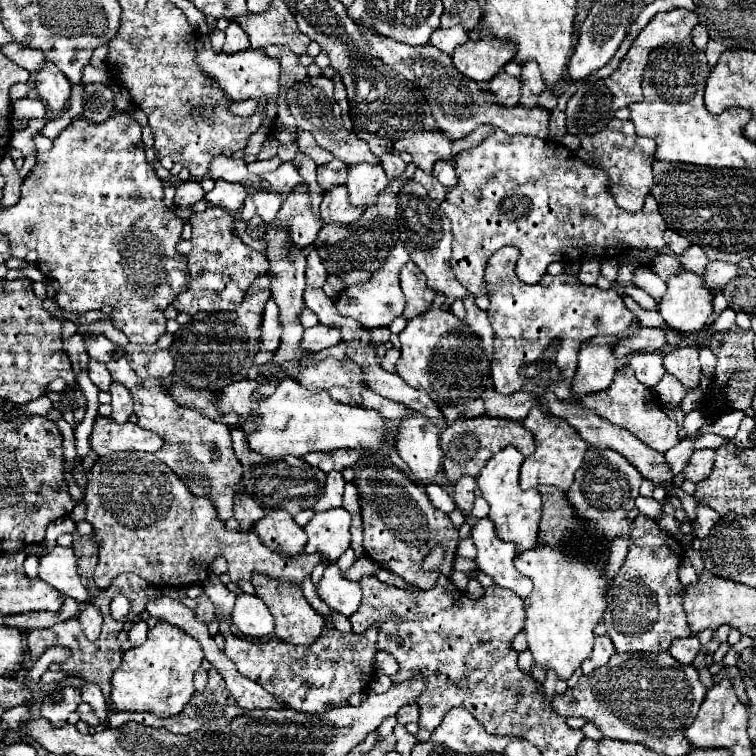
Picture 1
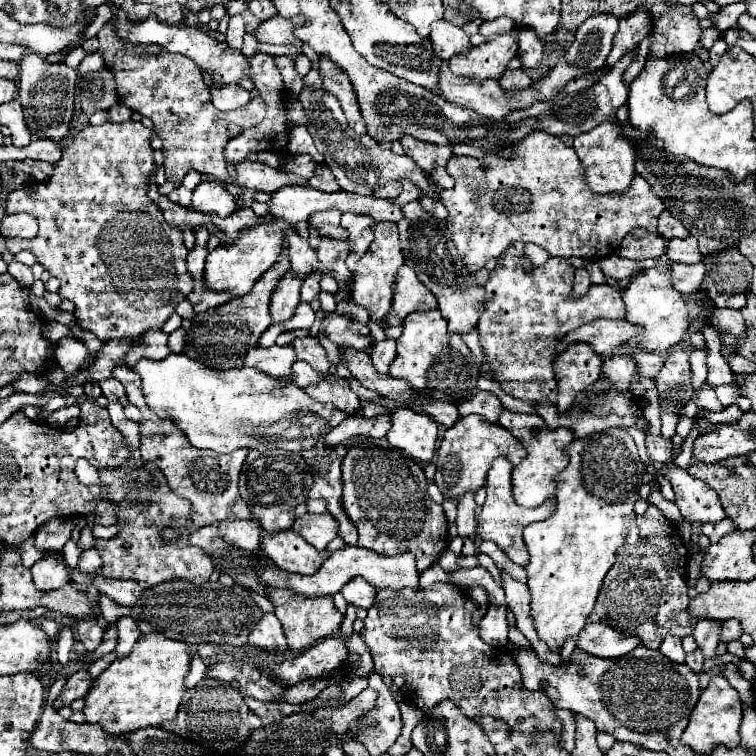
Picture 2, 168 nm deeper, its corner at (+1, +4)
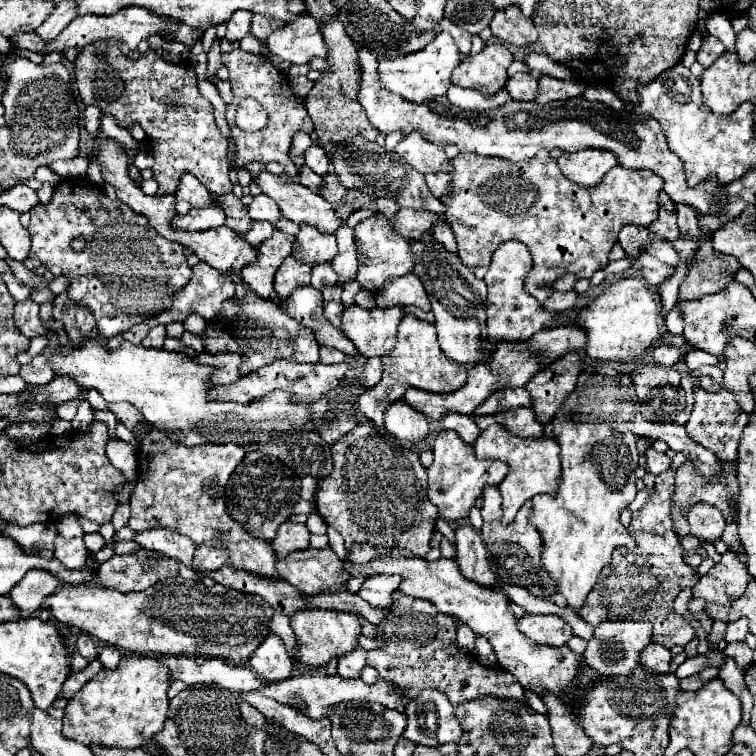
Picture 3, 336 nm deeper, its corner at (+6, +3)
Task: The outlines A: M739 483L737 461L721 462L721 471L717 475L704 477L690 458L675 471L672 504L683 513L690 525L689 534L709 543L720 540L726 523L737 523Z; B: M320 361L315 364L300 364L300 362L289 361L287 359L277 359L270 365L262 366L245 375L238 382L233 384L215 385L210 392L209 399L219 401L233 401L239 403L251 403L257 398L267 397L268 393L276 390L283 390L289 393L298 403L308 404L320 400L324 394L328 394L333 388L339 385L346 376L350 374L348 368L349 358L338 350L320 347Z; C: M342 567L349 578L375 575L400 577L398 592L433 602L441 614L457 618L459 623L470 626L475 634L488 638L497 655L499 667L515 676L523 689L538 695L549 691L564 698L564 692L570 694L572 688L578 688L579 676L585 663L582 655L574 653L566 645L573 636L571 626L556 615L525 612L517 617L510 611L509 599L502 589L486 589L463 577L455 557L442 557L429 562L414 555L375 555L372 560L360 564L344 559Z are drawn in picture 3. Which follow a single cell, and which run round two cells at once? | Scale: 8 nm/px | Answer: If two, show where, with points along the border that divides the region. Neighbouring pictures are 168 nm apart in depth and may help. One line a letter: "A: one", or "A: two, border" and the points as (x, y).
A: two, border (684, 513), (695, 501), (706, 501), (721, 513), (726, 522)
B: two, border (319, 361), (326, 364), (347, 361)
C: two, border (517, 617), (516, 626), (536, 643), (552, 646), (565, 645)

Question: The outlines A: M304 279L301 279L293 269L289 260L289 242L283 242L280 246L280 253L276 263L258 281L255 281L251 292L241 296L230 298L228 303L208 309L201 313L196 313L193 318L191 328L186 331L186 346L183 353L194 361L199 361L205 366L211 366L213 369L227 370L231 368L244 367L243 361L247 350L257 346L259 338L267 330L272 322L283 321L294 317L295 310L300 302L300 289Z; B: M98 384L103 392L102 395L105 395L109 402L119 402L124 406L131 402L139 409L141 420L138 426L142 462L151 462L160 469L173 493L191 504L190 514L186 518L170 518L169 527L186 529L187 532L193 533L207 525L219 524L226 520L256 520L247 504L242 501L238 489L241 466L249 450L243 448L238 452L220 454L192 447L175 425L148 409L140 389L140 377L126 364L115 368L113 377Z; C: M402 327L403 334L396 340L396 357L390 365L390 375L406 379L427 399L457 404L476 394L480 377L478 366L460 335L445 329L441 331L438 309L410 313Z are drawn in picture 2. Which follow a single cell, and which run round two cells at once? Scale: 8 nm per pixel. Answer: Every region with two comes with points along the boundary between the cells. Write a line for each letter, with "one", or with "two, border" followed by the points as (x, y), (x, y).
A: two, border (290, 267), (280, 277), (270, 295), (269, 313), (275, 320)
B: two, border (113, 377), (122, 384), (126, 398), (130, 401)
C: one

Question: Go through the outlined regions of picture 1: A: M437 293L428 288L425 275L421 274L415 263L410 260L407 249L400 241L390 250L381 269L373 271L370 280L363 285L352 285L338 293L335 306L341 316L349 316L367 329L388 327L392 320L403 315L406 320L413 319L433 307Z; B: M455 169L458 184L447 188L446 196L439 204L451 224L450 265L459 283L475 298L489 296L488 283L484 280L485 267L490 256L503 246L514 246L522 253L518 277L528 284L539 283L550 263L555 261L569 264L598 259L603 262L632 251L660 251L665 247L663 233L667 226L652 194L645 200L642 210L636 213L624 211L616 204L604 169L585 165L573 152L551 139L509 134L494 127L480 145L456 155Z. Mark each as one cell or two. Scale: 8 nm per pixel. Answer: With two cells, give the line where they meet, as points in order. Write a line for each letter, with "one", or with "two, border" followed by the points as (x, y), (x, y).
A: two, border (409, 260), (401, 267), (398, 273), (399, 286), (405, 301), (403, 314)
B: one

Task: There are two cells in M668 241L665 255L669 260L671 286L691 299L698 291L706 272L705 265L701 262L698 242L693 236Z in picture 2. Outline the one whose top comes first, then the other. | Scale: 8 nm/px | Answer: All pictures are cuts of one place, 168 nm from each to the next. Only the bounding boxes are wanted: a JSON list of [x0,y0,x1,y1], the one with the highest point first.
[[665,236,702,265],[668,262,706,299]]

